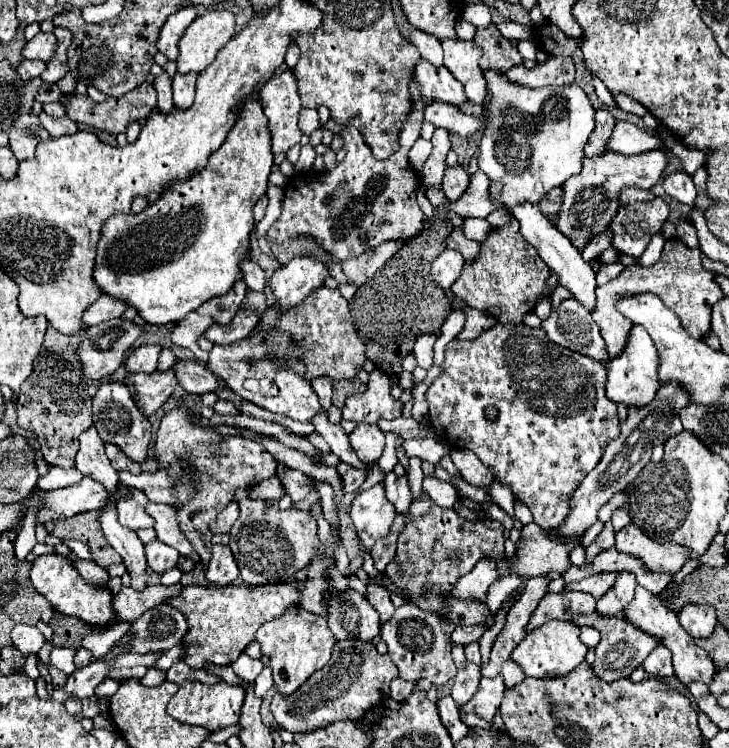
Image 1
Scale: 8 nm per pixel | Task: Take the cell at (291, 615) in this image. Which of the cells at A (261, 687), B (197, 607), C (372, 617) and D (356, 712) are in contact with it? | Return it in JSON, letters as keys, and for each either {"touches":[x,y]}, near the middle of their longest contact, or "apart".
{"A":{"touches":[271,673]},"B":{"touches":[273,618]},"C":{"touches":[331,629]},"D":{"touches":[312,675]}}

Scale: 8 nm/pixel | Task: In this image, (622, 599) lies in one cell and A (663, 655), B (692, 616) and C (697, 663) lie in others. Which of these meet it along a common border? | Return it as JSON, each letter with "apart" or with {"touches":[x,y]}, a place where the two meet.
{"A":"apart","B":"apart","C":{"touches":[631,600]}}

